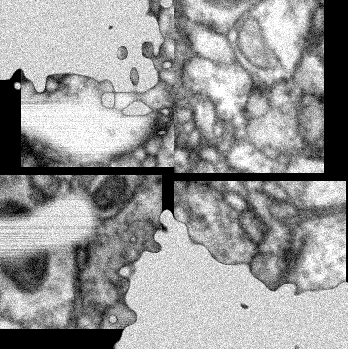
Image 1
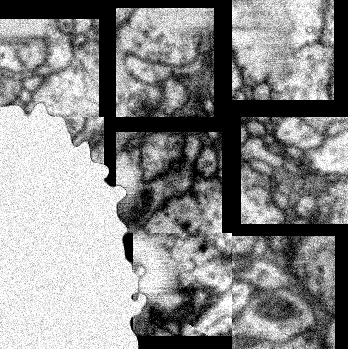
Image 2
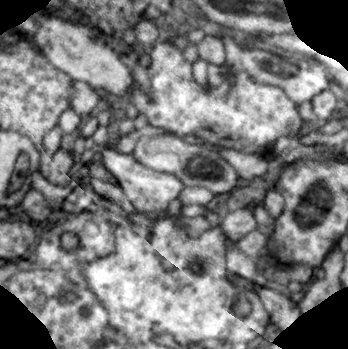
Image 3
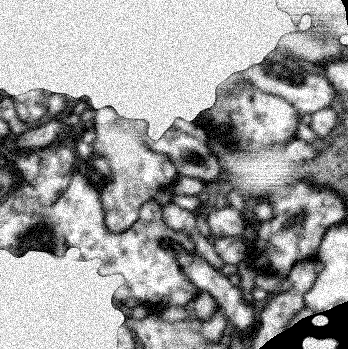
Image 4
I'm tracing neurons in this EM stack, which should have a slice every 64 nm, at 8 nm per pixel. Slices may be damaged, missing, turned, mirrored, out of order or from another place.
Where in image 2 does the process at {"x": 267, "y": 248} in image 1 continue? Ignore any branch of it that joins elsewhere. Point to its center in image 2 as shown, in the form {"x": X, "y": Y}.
{"x": 306, "y": 208}

